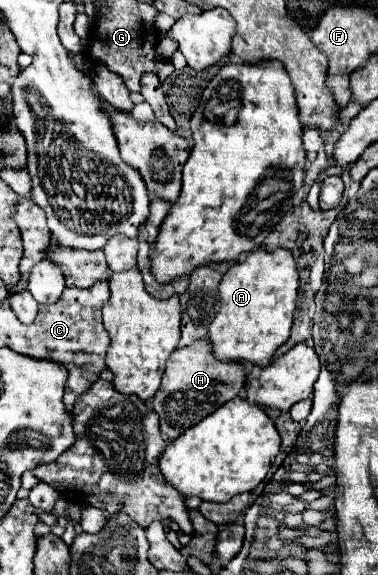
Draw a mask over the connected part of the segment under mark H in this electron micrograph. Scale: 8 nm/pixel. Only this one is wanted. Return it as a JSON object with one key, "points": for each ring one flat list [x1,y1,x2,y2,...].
{"points":[[199,339,171,353,161,387,151,399,151,407,161,419,161,433,165,435,165,439,173,441,183,431,197,425,201,419,219,409,223,403,235,399,243,387,245,365,239,365,239,361,219,361,215,353,211,353,211,343,207,339]]}

